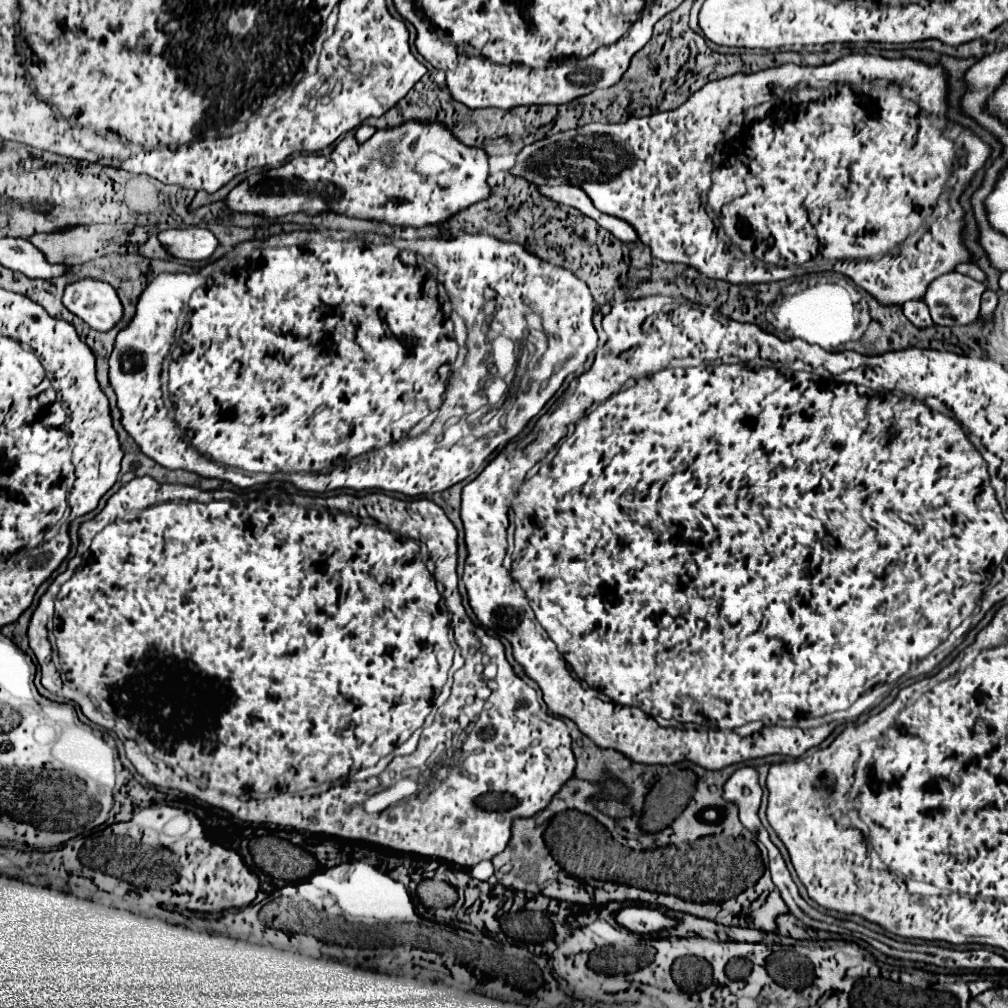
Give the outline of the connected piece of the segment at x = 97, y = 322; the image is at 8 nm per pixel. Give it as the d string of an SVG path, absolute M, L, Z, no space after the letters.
M78 280L66 286L62 302L94 330L108 332L124 316L120 298L112 296L112 290L110 284L98 280Z

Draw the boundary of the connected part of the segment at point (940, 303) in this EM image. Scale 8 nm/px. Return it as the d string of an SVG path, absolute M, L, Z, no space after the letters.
M950 272L928 286L924 302L938 326L970 324L980 314L980 296L984 290L986 286L974 278Z

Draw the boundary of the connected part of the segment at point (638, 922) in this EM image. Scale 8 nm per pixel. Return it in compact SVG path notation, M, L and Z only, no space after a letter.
M624 906L614 914L614 920L632 934L652 934L676 928L676 918L646 906Z

